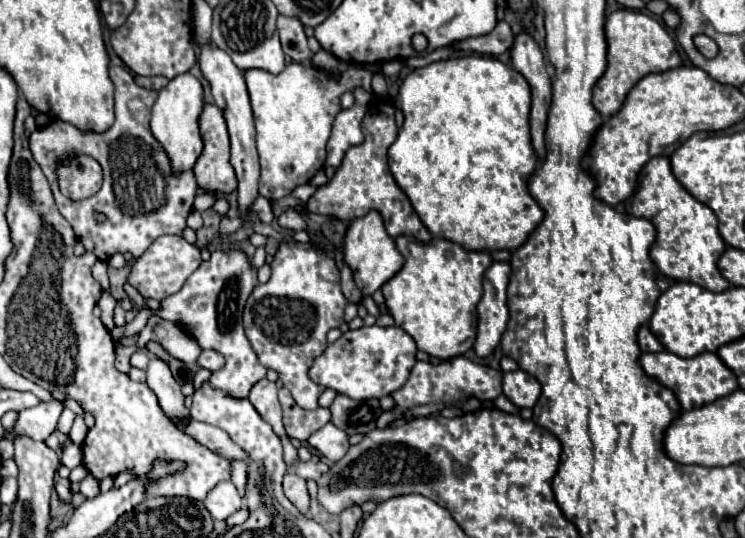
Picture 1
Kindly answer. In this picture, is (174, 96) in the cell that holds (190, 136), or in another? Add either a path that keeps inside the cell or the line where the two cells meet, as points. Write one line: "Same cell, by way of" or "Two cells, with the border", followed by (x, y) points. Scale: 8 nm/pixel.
Same cell, by way of (178, 117)

